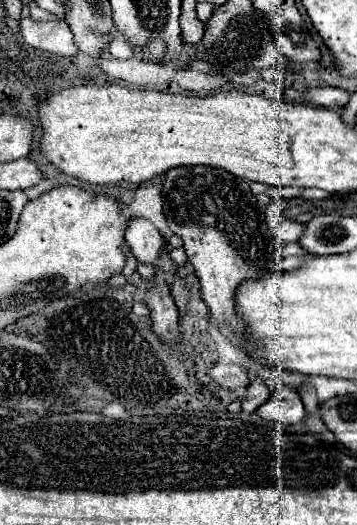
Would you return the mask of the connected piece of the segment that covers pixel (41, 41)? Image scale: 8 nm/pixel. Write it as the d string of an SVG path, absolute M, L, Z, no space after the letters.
M28 17L28 19L20 19L20 29L26 43L36 49L44 49L50 53L66 55L66 57L72 57L78 51L78 47L74 47L72 33L64 19L40 23Z

